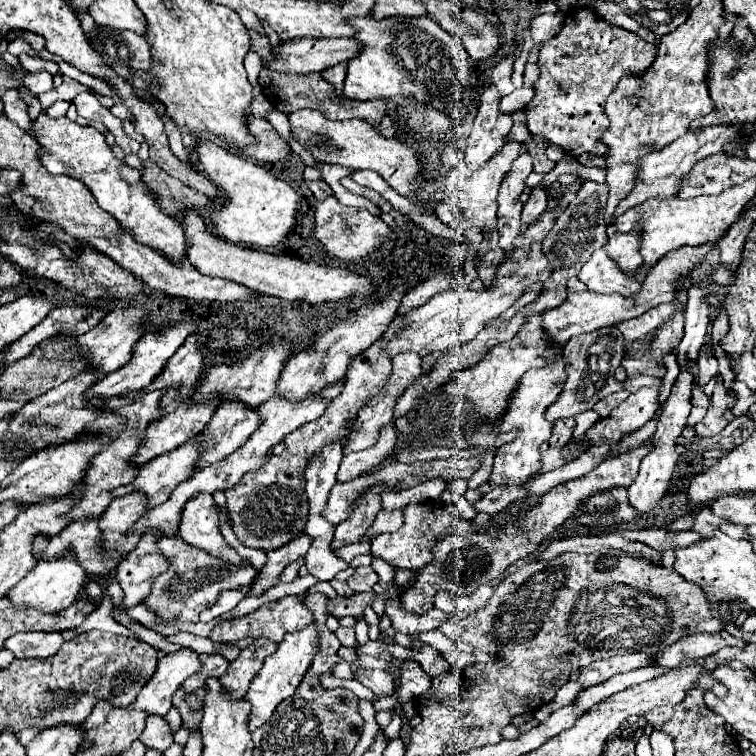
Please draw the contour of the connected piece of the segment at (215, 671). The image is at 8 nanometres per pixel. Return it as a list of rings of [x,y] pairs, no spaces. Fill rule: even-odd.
[[[215,653],[215,655],[201,655],[201,661],[205,663],[205,669],[203,671],[209,677],[219,679],[219,677],[223,677],[227,673],[229,661],[223,655],[219,655],[219,653]]]

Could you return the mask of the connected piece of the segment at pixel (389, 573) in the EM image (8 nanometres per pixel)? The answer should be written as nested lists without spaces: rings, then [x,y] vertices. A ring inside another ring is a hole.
[[[373,557],[371,567],[378,573],[379,583],[387,583],[393,581],[393,568],[380,558]]]

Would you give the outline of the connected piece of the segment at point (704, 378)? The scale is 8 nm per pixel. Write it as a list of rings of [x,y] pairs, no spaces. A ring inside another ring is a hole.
[[[701,351],[699,353],[699,375],[697,375],[697,381],[695,381],[695,387],[699,387],[701,391],[705,389],[707,381],[717,373],[717,359],[711,355],[711,351]]]

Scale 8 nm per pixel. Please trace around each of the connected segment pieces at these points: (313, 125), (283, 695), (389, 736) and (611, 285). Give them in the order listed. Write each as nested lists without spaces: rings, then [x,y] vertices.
[[[297,109],[287,115],[291,123],[291,133],[295,139],[311,151],[311,155],[321,163],[335,163],[351,169],[371,169],[377,171],[395,191],[399,191],[405,197],[419,199],[423,203],[437,205],[443,201],[443,185],[433,179],[425,181],[419,177],[421,165],[415,157],[415,151],[407,145],[403,145],[397,139],[385,139],[377,133],[377,129],[369,127],[369,123],[359,119],[347,119],[347,121],[331,121],[317,109]]]
[[[309,623],[305,629],[299,629],[295,633],[287,633],[285,639],[279,643],[277,651],[265,659],[263,663],[263,669],[257,673],[257,677],[253,679],[245,699],[251,701],[253,705],[253,711],[251,711],[251,717],[249,717],[249,729],[255,731],[257,727],[261,727],[275,711],[275,707],[291,697],[295,693],[295,689],[299,687],[303,675],[307,673],[307,669],[311,667],[313,663],[313,657],[319,653],[321,649],[321,633],[317,629],[317,623]]]
[[[393,715],[393,721],[383,729],[383,735],[387,741],[393,741],[399,737],[399,727],[401,727],[401,717],[399,715]]]
[[[599,249],[579,271],[577,279],[587,285],[587,289],[595,293],[621,293],[633,295],[639,291],[639,283],[635,277],[629,277],[619,271],[619,267],[607,259],[605,251]]]

